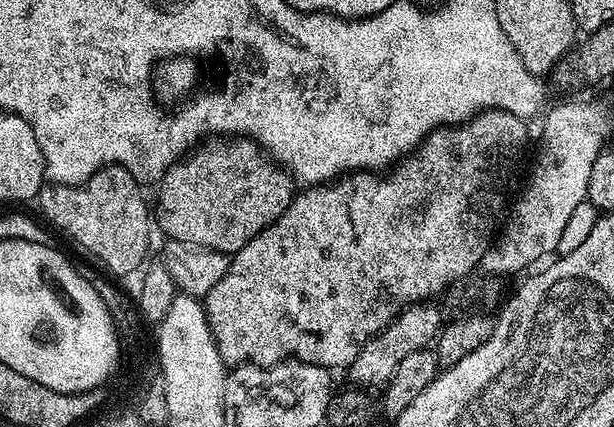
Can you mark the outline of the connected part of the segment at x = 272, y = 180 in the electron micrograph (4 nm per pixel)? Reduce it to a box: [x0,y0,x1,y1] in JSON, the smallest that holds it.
[155,138,295,254]

